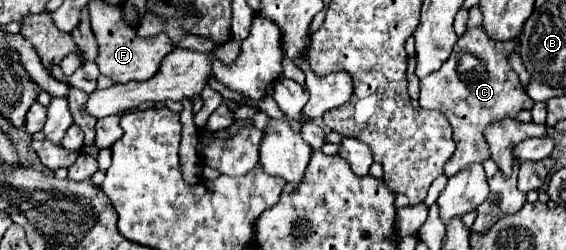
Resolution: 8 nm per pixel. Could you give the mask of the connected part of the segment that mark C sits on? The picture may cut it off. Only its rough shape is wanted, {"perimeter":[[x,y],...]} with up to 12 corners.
{"perimeter":[[468,29],[420,81],[456,155],[446,177],[490,158],[488,125],[532,109],[506,61],[514,41]]}

